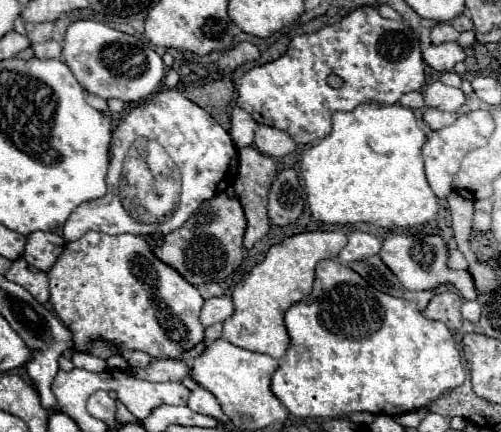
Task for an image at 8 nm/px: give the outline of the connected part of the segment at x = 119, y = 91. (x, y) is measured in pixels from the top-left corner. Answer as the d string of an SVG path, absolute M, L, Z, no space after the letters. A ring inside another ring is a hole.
M74 21L64 37L64 63L72 69L78 83L102 99L140 101L156 91L164 77L162 57L134 35L120 33L100 21Z

